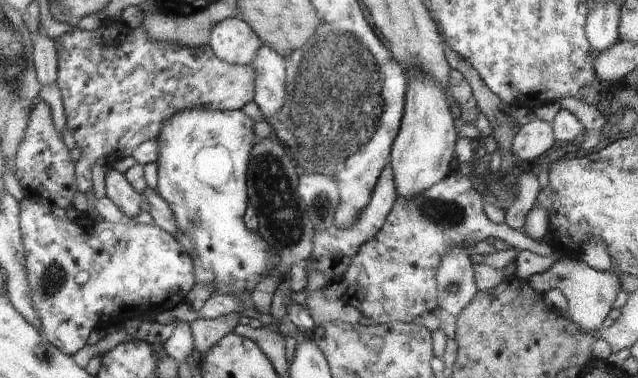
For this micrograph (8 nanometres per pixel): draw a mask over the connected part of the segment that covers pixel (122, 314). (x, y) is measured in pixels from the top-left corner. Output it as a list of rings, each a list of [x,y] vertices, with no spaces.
[[[25,198],[21,202],[20,220],[26,246],[26,270],[34,308],[42,318],[44,335],[70,356],[78,354],[94,330],[123,327],[131,318],[142,318],[146,313],[168,309],[177,302],[186,302],[196,288],[196,264],[176,235],[158,224],[134,224],[132,220],[112,223],[87,214],[77,221],[60,220],[53,208],[42,206],[36,200]]]

